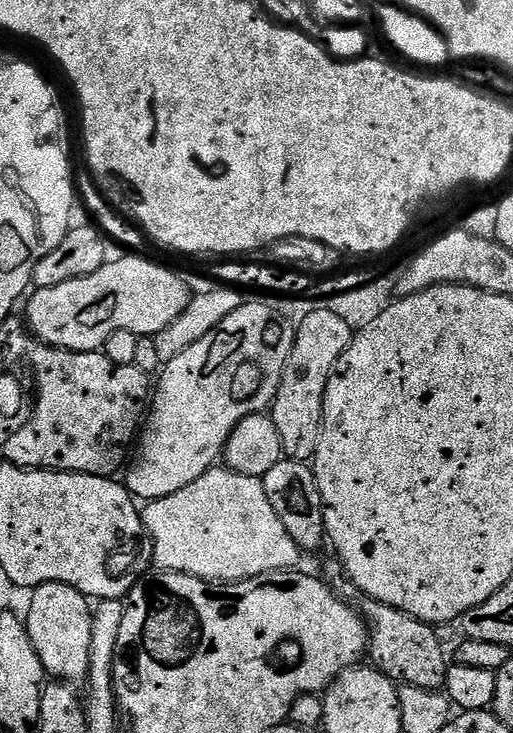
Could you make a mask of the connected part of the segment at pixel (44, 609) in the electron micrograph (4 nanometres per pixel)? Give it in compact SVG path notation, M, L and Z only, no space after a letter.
M43 584L31 593L26 623L30 642L42 662L45 673L60 682L83 681L90 666L90 630L92 609L88 597L65 584Z

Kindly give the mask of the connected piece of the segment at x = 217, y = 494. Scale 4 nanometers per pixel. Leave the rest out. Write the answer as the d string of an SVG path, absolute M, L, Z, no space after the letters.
M213 466L202 478L194 478L190 486L182 486L178 494L147 501L142 515L144 529L152 537L152 563L162 572L181 572L218 584L233 584L271 572L287 572L302 559L300 547L286 534L274 506L270 506L270 498L266 498L263 479L234 472L227 466Z

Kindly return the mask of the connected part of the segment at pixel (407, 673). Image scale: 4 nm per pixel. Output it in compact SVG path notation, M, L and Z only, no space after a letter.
M329 558L325 562L322 576L363 616L364 623L368 626L367 655L370 660L372 656L371 663L377 670L400 684L413 684L431 692L443 689L450 660L444 657L444 648L440 645L439 634L436 633L439 631L433 625L422 622L394 606L386 606L386 602L378 602L374 598L363 595L355 584L346 582L342 575L340 561L335 558Z

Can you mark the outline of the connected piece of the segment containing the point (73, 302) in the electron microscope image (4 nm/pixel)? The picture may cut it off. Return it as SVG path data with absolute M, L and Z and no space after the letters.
M127 254L124 260L104 264L103 268L86 278L64 282L59 286L36 288L27 299L27 327L35 339L52 348L70 349L72 352L95 352L103 349L107 338L118 330L130 330L136 336L155 337L170 323L181 316L192 301L193 294L187 281L170 269L134 254Z

